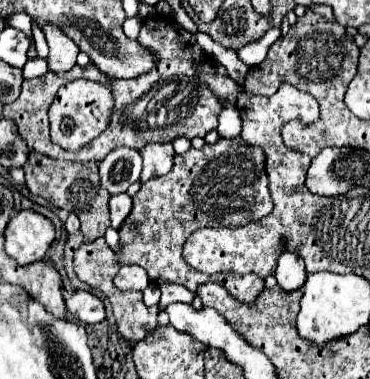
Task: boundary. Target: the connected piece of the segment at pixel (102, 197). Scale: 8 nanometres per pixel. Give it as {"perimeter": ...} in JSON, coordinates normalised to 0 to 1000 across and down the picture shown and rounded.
{"perimeter":[[[81,401],[70,438],[70,491],[86,512],[114,517],[135,538],[157,549],[178,549],[216,575],[216,612],[227,617],[232,639],[281,623],[281,607],[297,596],[292,570],[292,522],[297,512],[270,491],[265,470],[265,427],[189,427],[189,422],[141,422],[103,401]]]}

